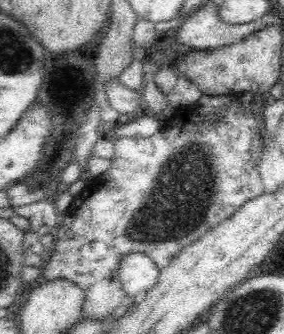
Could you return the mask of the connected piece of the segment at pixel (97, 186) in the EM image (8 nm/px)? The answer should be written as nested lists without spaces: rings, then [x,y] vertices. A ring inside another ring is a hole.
[[[239,96],[236,100],[231,100],[229,103],[215,109],[212,112],[204,113],[200,112],[198,105],[189,104],[189,106],[178,106],[173,109],[173,116],[169,120],[169,124],[165,127],[160,127],[153,136],[149,138],[119,138],[113,140],[114,154],[109,162],[109,168],[105,172],[101,172],[99,175],[93,174],[89,179],[89,182],[79,192],[79,194],[73,197],[69,208],[65,211],[59,211],[60,219],[57,228],[55,228],[54,236],[55,240],[52,244],[50,260],[45,262],[41,268],[43,278],[41,282],[47,283],[57,278],[71,281],[71,283],[77,284],[77,287],[81,287],[85,291],[84,303],[82,304],[82,316],[85,318],[111,318],[111,314],[116,314],[121,304],[125,301],[122,292],[122,285],[119,277],[119,260],[121,256],[128,252],[145,252],[151,260],[157,265],[157,268],[161,270],[165,268],[172,258],[175,258],[182,248],[185,248],[188,244],[191,244],[194,240],[197,240],[199,236],[203,236],[205,232],[209,232],[213,226],[217,226],[220,222],[223,222],[225,218],[229,218],[245,202],[245,200],[251,200],[253,196],[259,196],[264,192],[264,184],[260,177],[260,172],[255,165],[256,155],[256,137],[260,134],[259,125],[260,120],[255,118],[255,114],[250,109],[248,97]],[[179,152],[207,152],[207,154],[213,154],[213,156],[179,156]],[[243,188],[249,188],[251,192],[249,194],[233,194],[237,190],[243,190]],[[201,190],[209,190],[209,192],[215,192],[215,194],[189,194],[191,192],[201,192]]]

